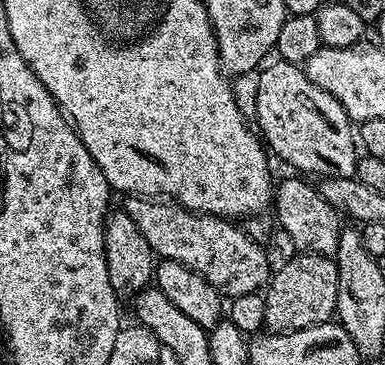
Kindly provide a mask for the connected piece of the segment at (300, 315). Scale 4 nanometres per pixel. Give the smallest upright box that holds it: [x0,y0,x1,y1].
[264,253,337,333]

